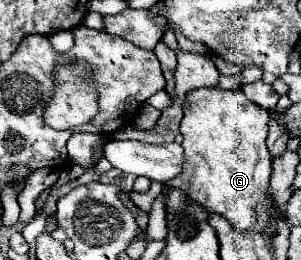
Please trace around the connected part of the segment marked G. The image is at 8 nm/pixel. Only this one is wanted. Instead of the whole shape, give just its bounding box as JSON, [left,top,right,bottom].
[166,87,272,231]

